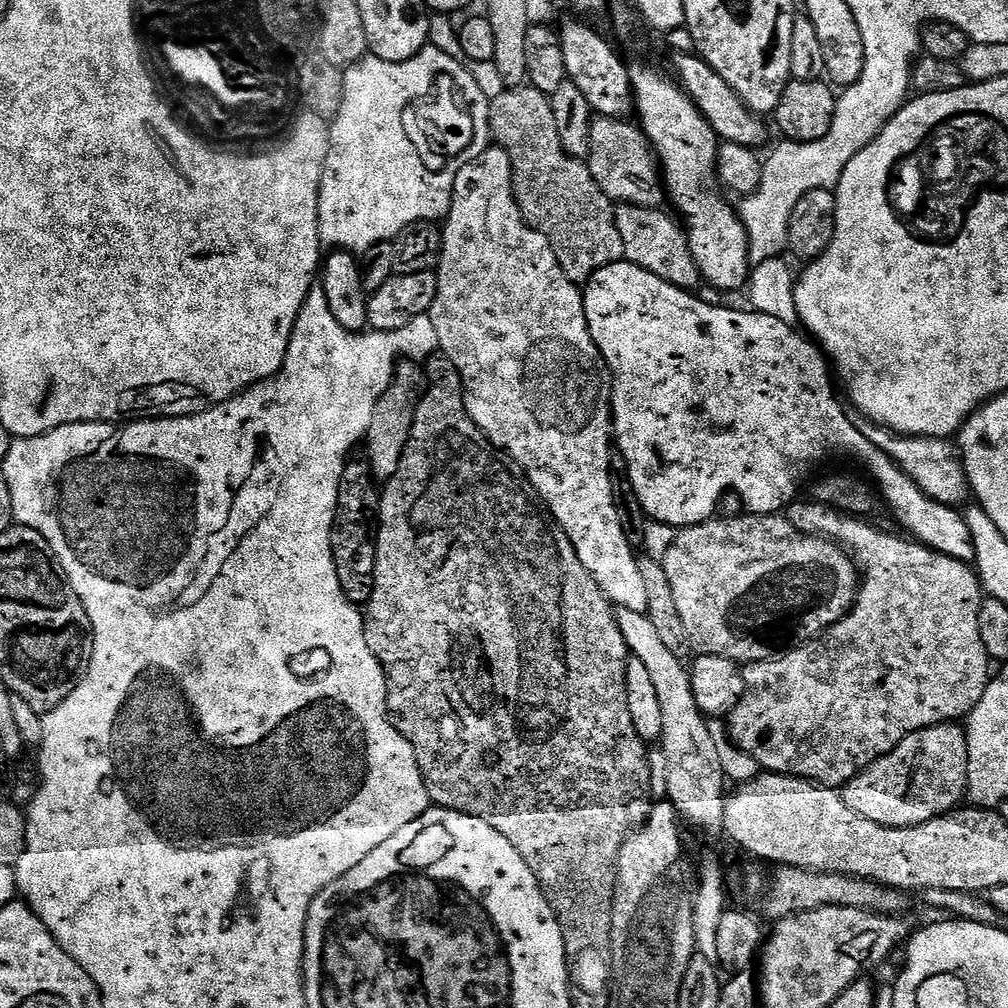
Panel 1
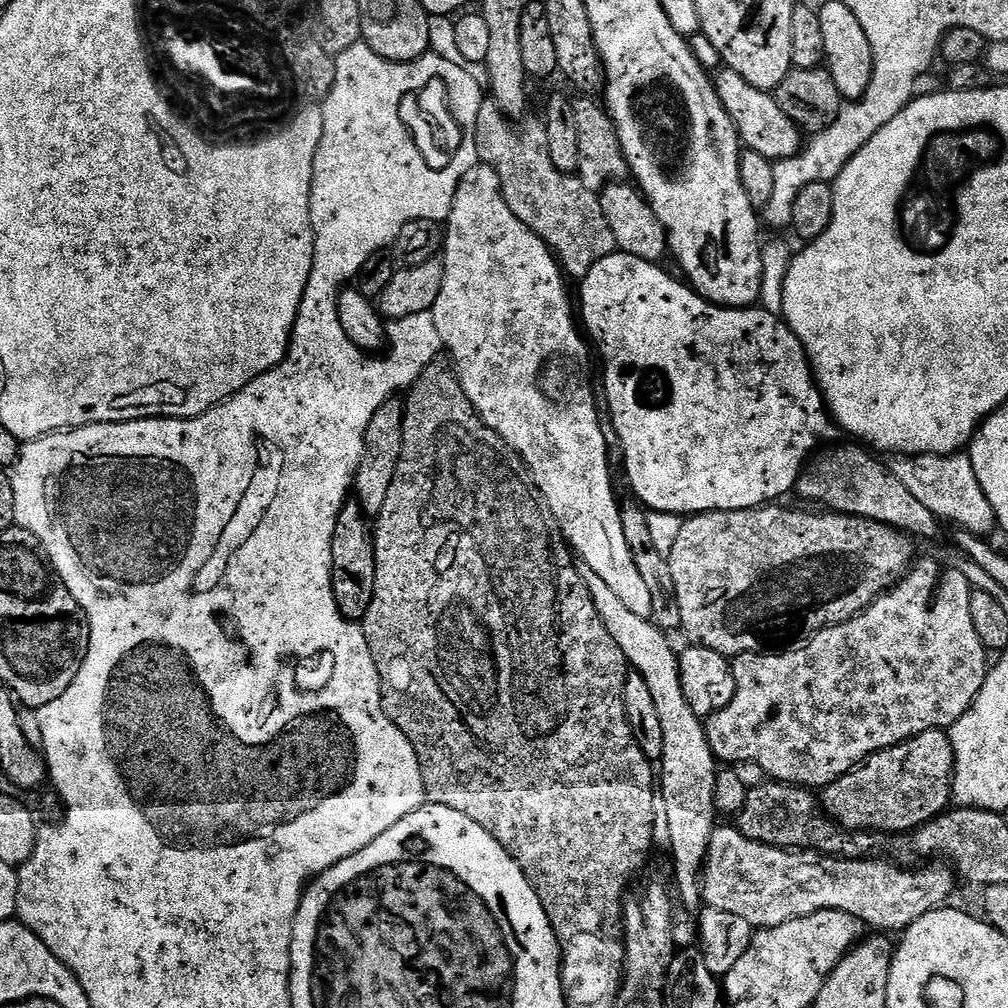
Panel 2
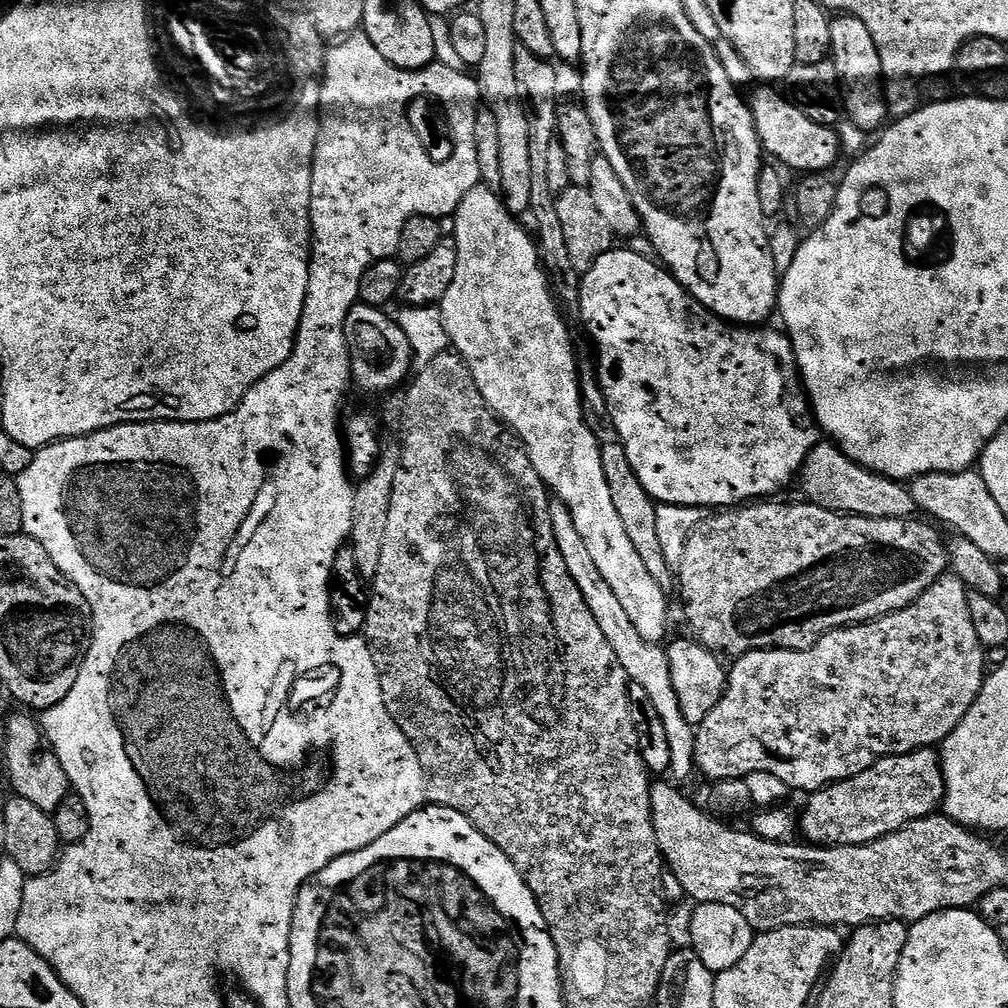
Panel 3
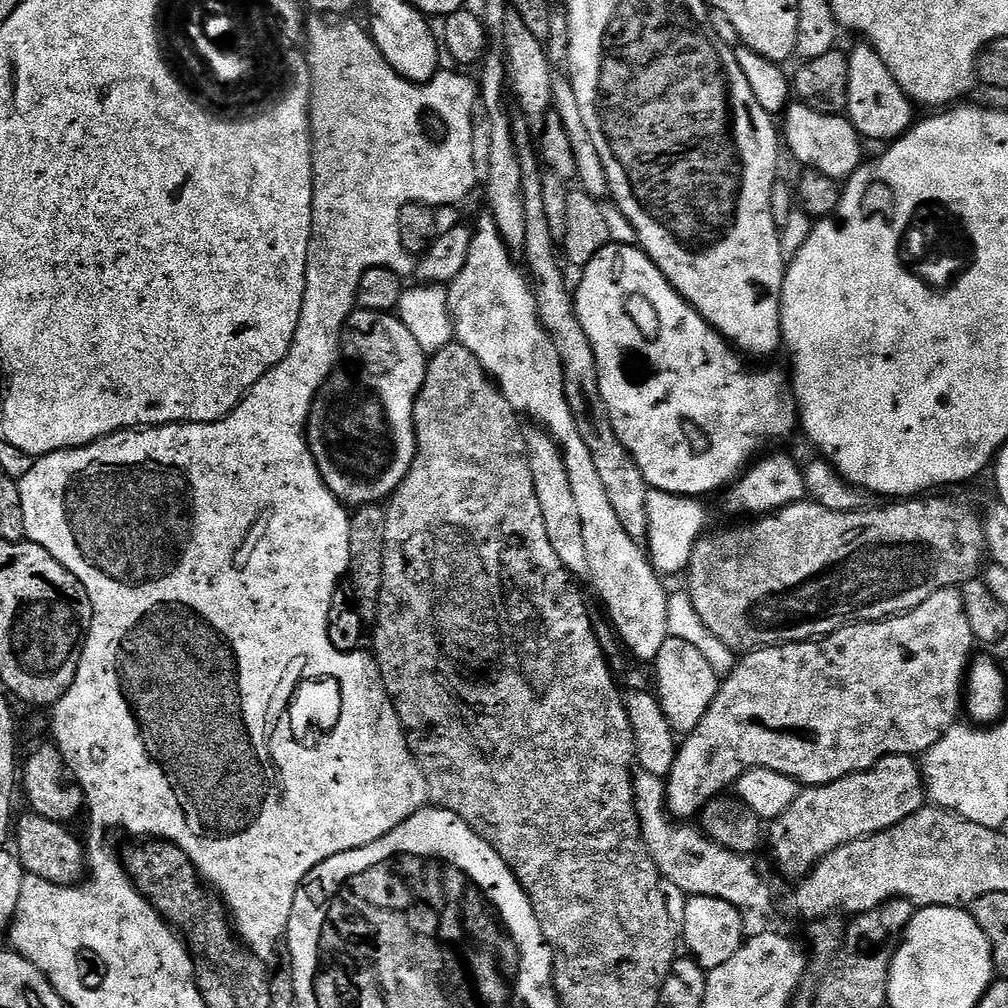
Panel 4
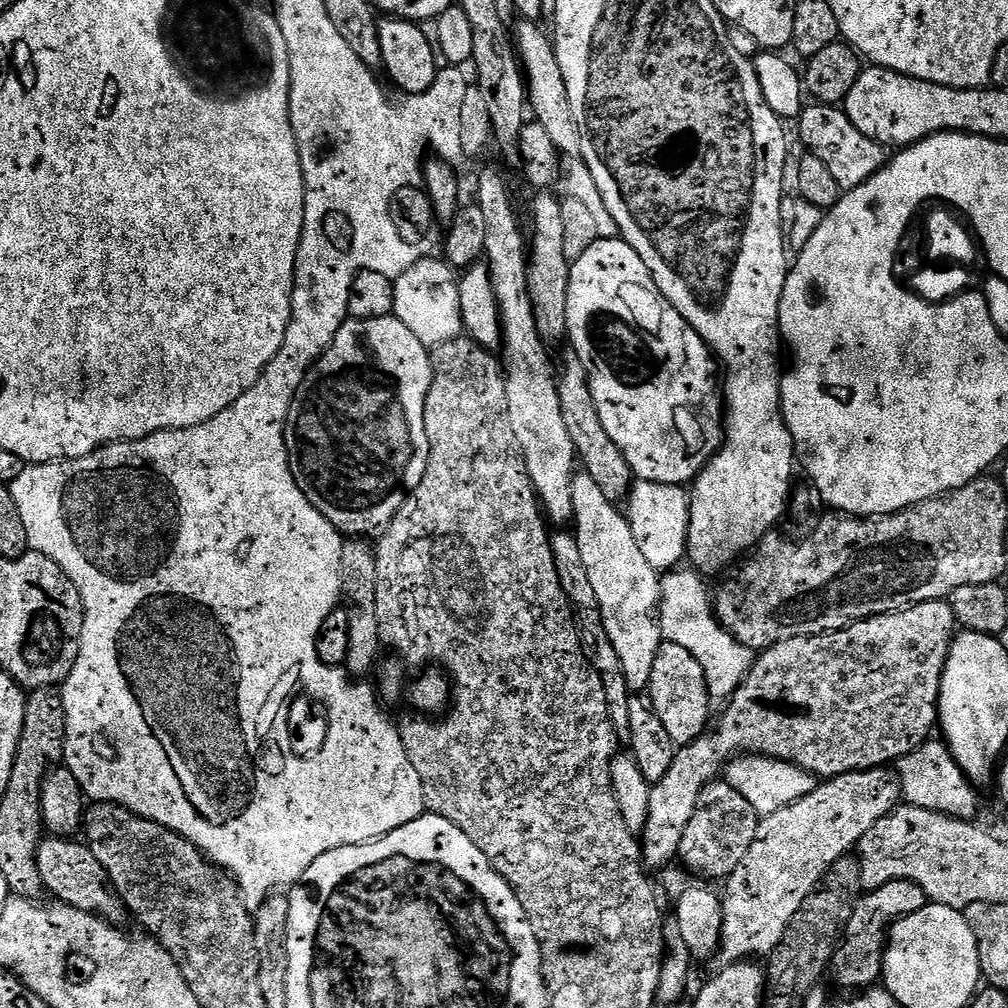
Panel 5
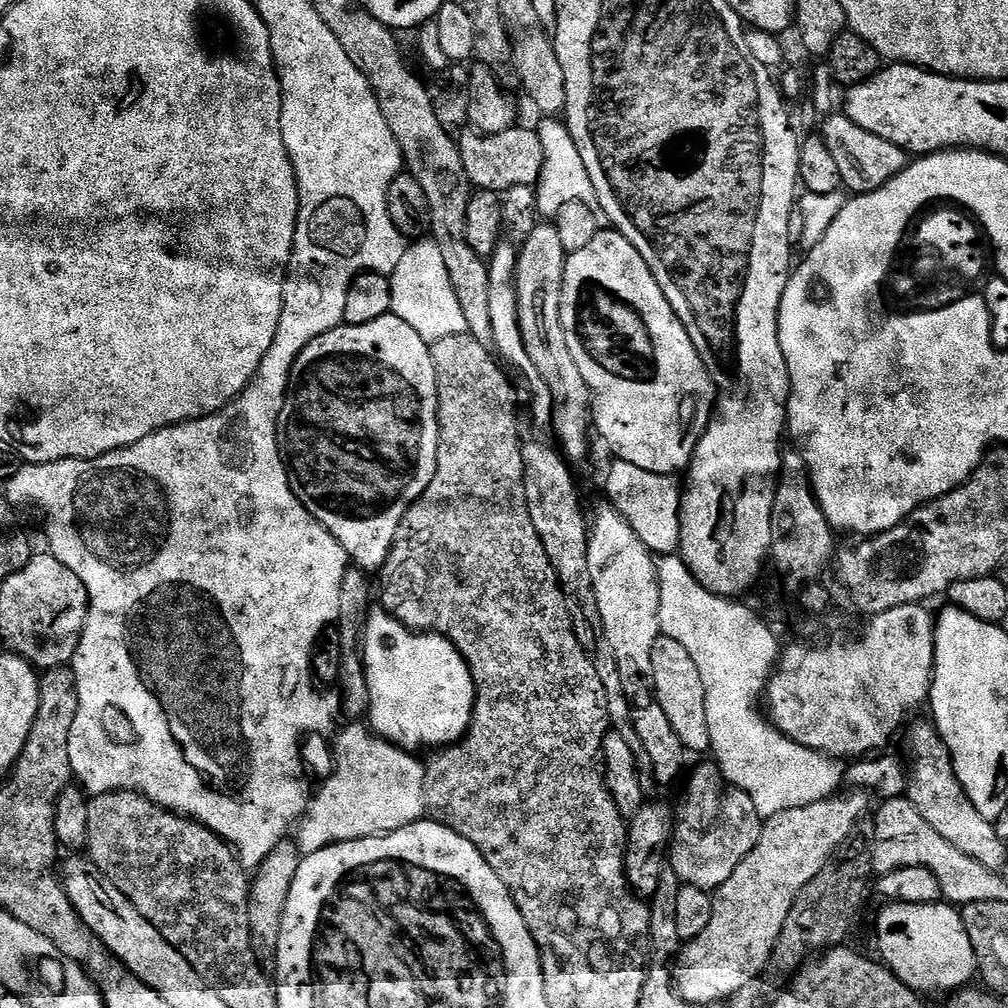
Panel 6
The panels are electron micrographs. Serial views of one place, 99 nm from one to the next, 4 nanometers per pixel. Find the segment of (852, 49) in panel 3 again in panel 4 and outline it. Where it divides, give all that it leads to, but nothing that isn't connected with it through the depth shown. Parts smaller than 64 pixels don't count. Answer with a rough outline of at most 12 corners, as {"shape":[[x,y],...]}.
{"shape":[[867,42],[848,57],[848,121],[900,139],[914,105]]}

